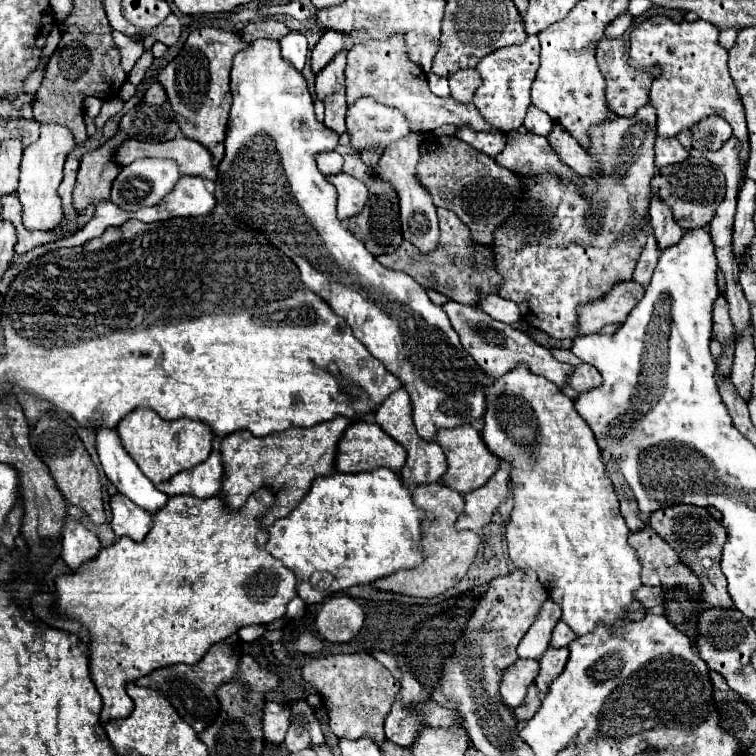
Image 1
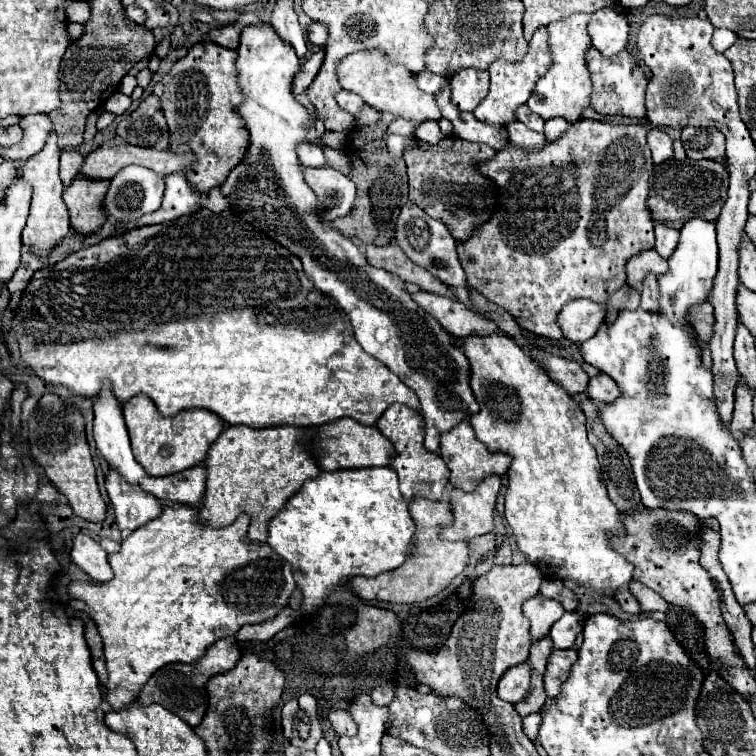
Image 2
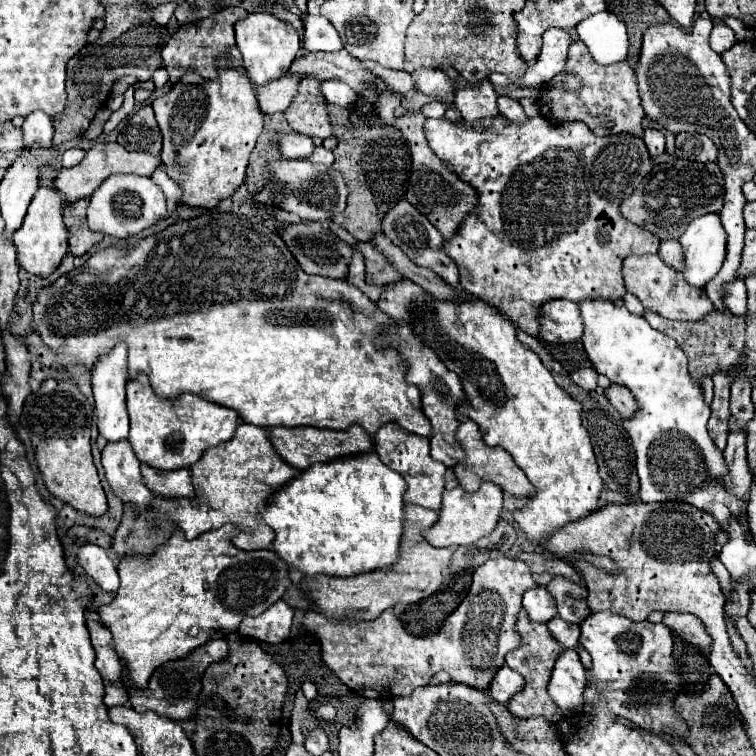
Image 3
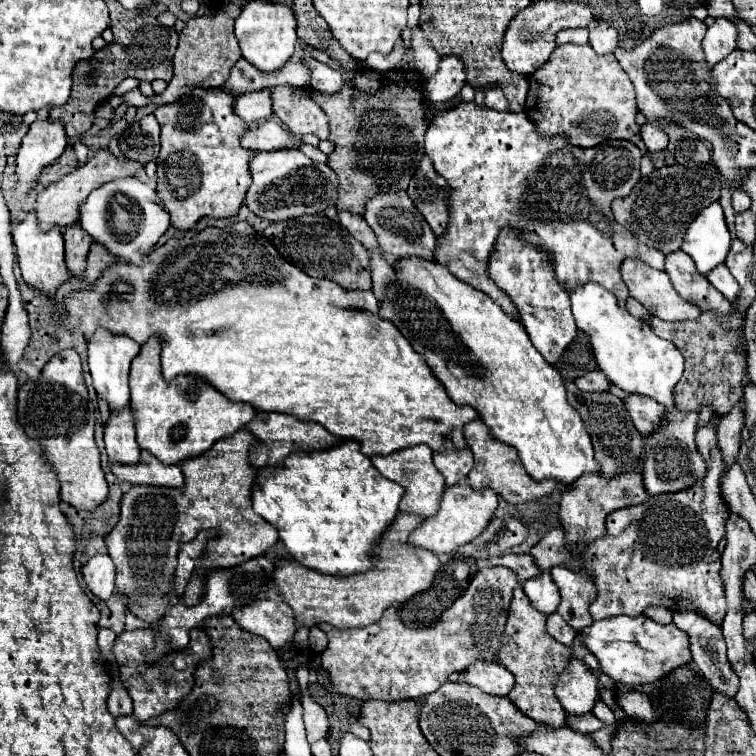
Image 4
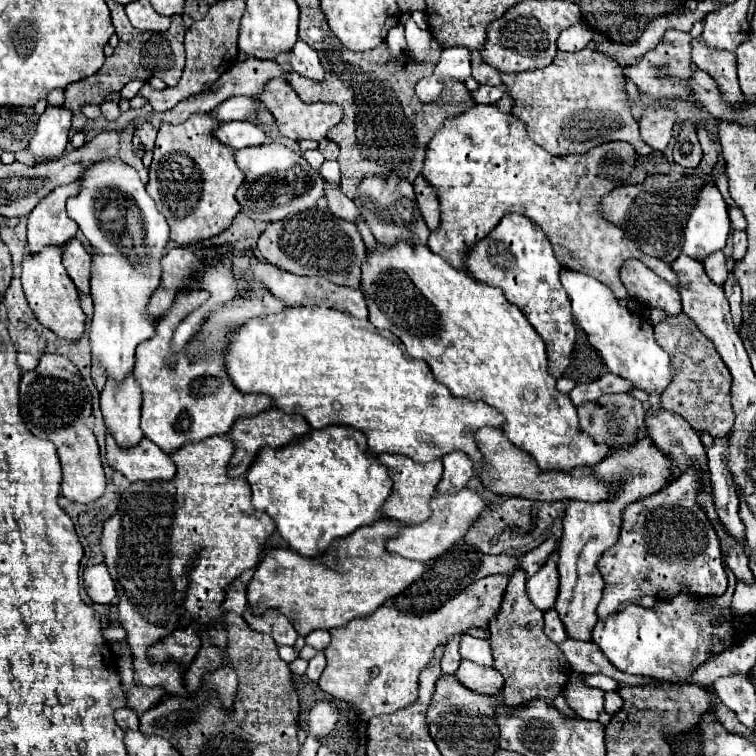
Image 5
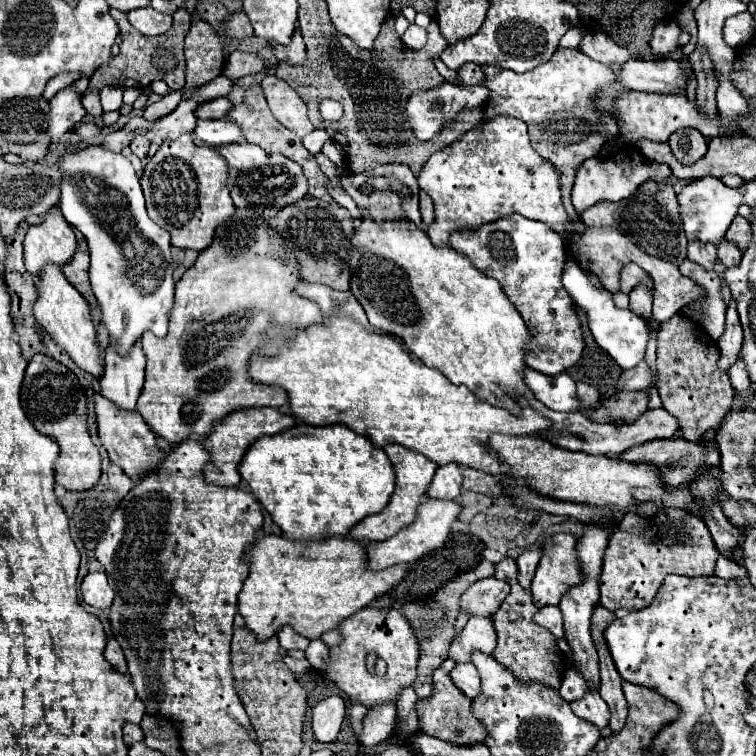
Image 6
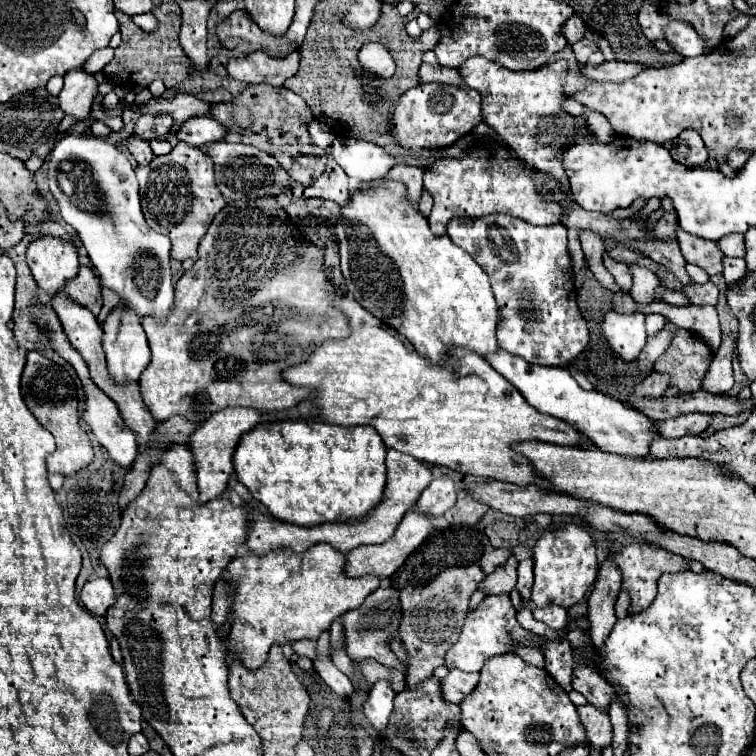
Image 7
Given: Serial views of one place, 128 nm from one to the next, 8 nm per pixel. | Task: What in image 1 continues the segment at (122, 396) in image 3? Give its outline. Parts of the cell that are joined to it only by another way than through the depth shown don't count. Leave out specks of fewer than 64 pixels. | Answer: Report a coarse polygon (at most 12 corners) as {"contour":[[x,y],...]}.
{"contour":[[118,432],[96,434],[100,464],[120,494],[154,514],[168,496],[134,464]]}

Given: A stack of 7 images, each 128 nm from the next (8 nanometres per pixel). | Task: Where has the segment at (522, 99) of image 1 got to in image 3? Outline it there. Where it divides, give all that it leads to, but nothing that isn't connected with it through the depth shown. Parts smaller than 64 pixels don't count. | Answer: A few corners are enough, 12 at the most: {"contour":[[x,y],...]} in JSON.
{"contour":[[542,34],[542,48],[520,80],[490,74],[494,86],[530,88],[548,84],[564,70],[570,34]]}

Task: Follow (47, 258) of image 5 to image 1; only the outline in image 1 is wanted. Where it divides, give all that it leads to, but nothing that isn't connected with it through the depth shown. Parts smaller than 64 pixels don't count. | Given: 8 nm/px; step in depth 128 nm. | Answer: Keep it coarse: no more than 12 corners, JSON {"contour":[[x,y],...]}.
{"contour":[[42,124],[24,148],[18,196],[28,230],[62,222],[56,188],[74,134]]}

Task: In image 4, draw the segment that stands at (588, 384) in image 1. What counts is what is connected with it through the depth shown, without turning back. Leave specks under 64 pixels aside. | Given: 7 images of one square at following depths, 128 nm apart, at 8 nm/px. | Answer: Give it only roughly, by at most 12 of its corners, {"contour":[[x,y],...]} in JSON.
{"contour":[[628,394],[628,410],[644,436],[660,422],[660,404],[642,394]]}

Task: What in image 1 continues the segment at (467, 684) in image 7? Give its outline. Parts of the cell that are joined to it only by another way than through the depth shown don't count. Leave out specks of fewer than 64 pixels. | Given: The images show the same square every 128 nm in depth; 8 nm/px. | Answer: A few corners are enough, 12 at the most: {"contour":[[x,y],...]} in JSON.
{"contour":[[516,660],[502,672],[500,698],[518,708],[538,676],[536,660]]}

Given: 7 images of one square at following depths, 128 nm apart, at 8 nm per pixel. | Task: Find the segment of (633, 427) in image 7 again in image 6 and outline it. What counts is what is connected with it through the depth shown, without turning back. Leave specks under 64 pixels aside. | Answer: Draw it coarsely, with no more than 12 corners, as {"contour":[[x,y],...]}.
{"contour":[[530,368],[524,382],[552,410],[582,410],[566,372],[544,376]]}

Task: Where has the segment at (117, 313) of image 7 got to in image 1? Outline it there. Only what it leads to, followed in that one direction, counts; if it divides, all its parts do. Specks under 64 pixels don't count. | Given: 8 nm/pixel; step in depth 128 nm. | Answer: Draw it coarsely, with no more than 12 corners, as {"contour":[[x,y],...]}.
{"contour":[[122,494],[112,496],[116,538],[142,542],[152,516]]}

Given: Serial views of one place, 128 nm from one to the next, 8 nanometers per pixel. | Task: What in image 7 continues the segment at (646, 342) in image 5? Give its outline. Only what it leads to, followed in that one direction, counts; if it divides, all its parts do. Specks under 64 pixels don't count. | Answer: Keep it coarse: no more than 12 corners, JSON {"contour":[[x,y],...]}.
{"contour":[[604,312],[610,348],[634,362],[646,346],[644,314]]}

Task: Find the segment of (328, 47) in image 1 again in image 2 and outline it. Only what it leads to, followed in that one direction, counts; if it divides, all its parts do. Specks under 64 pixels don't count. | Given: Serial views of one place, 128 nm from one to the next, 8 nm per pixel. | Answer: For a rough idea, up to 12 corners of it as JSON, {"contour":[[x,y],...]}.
{"contour":[[324,50],[316,52],[304,62],[296,74],[292,90],[296,94],[312,84],[322,62]]}

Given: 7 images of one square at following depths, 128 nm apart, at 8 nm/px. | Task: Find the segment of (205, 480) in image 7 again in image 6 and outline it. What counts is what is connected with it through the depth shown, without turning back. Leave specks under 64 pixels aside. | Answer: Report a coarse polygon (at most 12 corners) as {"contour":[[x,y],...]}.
{"contour":[[276,408],[230,412],[204,446],[206,482],[236,486],[246,450],[296,420]]}

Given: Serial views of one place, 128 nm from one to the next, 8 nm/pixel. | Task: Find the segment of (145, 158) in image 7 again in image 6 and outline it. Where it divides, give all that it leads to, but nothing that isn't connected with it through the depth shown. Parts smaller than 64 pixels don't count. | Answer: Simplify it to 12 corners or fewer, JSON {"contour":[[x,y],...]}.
{"contour":[[136,136],[130,144],[138,158],[146,158],[150,140]]}

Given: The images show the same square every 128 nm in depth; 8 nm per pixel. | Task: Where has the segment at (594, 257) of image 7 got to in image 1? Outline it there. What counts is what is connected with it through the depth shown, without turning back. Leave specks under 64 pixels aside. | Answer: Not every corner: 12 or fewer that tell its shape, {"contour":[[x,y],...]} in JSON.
{"contour":[[602,38],[598,66],[616,116],[648,102],[652,74],[628,64],[622,38]]}

